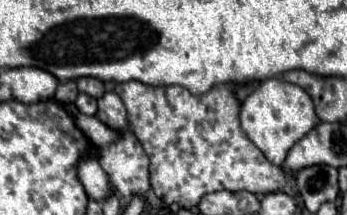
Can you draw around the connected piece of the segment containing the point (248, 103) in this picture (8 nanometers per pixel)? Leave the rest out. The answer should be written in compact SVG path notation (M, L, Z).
M275 77L259 83L257 91L253 91L241 105L241 127L245 135L261 149L261 153L273 165L283 165L291 145L307 135L317 123L319 119L315 115L311 97L299 85Z

